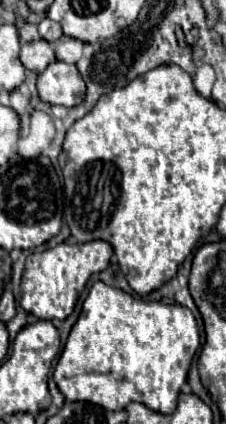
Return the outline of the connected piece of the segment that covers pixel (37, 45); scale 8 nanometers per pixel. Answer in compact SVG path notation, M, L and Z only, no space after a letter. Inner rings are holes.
M36 40L36 42L26 42L20 48L20 62L34 72L42 72L50 62L54 60L54 50L48 42Z

